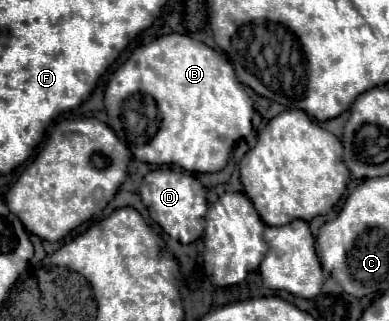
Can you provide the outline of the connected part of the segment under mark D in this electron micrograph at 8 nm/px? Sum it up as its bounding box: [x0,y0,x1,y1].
[140,168,208,244]

